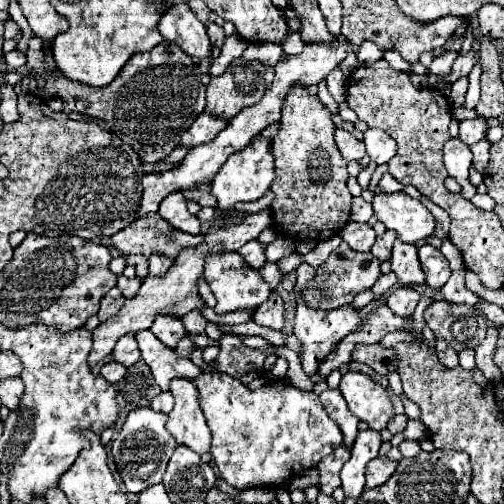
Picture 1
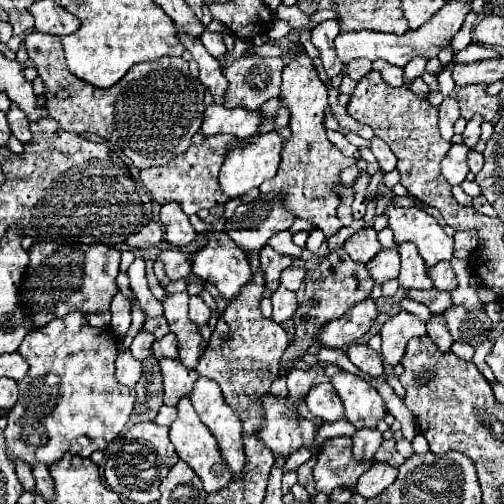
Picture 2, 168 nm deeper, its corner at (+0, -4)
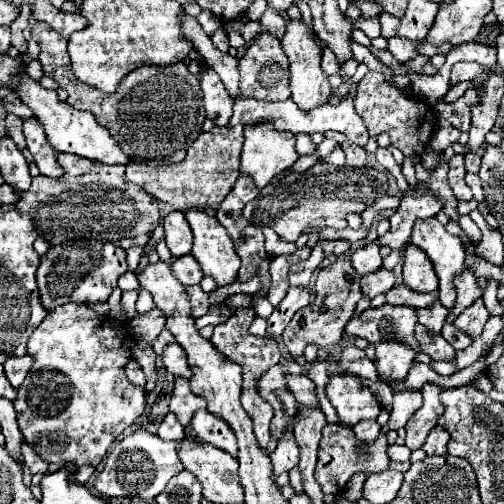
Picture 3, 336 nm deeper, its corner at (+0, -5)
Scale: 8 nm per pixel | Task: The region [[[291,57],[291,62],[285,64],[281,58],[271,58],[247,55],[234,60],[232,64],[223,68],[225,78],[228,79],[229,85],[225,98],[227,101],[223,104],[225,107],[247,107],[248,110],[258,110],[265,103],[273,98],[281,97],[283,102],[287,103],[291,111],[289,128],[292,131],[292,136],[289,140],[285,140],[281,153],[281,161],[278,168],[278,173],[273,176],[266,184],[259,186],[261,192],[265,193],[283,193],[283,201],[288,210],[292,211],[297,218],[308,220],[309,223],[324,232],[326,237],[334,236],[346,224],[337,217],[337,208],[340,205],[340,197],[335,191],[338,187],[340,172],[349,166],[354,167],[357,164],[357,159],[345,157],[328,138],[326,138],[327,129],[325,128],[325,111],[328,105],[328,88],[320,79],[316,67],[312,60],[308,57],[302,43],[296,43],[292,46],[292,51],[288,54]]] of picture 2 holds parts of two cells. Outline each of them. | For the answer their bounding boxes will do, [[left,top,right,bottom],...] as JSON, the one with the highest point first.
[[259,43,357,237],[223,55,284,110]]

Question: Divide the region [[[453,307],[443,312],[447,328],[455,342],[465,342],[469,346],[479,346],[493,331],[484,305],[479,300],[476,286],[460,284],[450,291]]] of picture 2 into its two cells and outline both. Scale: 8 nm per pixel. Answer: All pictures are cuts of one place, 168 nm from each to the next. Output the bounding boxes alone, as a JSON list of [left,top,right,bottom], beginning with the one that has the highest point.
[[450,284,485,310],[443,306,493,346]]

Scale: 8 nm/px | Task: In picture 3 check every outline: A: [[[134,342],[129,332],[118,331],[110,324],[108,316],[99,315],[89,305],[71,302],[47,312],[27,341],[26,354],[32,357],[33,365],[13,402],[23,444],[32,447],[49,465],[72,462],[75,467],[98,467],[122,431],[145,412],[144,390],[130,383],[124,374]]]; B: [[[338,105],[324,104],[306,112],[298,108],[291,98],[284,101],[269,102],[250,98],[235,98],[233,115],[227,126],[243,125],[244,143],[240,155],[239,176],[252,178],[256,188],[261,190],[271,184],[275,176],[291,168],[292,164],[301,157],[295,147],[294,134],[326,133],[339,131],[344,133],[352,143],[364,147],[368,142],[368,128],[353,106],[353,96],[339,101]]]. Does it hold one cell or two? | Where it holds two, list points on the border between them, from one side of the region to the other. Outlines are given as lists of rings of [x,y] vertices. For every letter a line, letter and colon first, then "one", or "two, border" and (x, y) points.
A: one
B: two, border (244, 127), (255, 123), (267, 122), (277, 130), (290, 131), (293, 134)

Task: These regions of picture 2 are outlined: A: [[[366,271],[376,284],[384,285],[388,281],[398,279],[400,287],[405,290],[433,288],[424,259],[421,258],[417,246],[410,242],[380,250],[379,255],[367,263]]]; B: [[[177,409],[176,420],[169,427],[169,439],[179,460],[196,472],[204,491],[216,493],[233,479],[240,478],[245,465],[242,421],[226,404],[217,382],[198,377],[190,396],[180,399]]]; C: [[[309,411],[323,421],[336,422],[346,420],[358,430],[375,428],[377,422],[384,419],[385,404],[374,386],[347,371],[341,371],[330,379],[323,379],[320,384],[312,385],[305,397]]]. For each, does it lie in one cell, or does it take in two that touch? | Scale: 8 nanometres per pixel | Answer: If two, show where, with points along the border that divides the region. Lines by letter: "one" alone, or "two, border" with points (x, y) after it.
A: two, border (397, 247), (400, 260), (397, 278)
B: two, border (189, 396), (194, 412), (209, 429), (217, 442), (221, 457), (231, 471), (233, 478)
C: two, border (327, 380), (331, 383), (340, 400), (345, 419)

